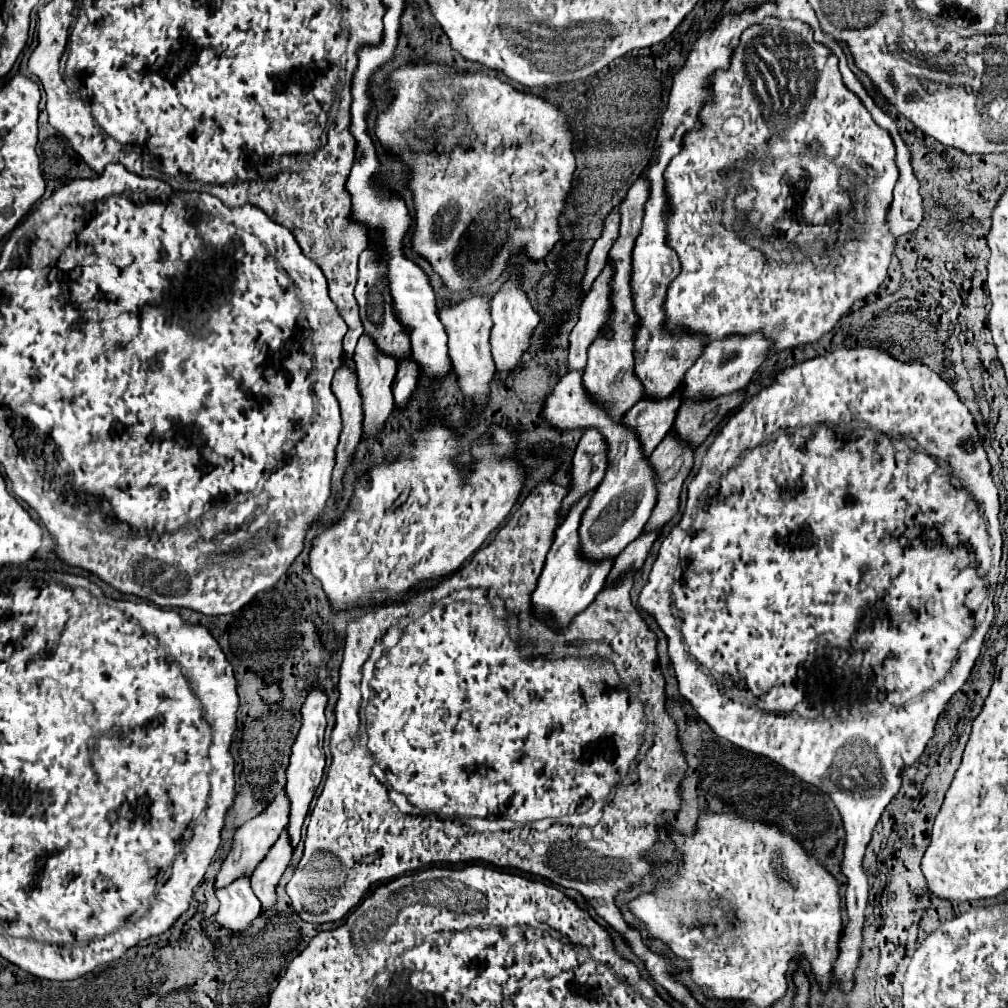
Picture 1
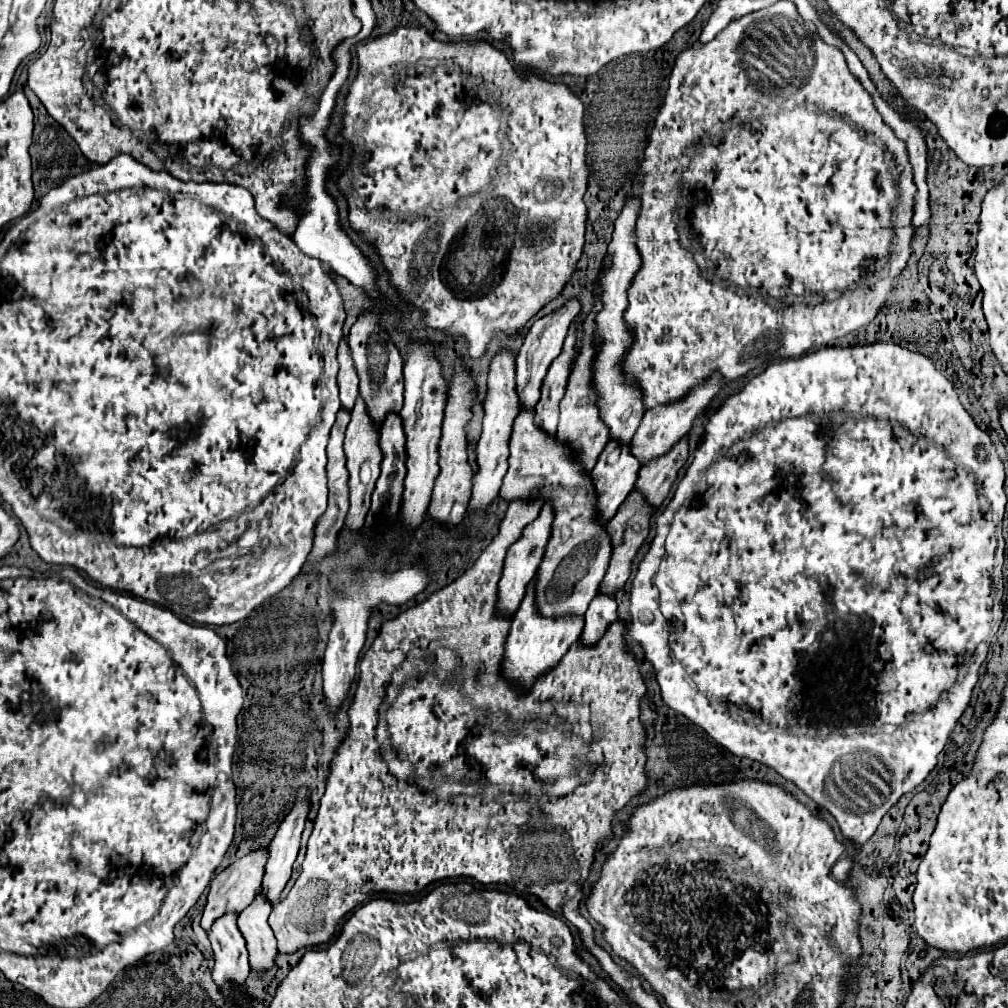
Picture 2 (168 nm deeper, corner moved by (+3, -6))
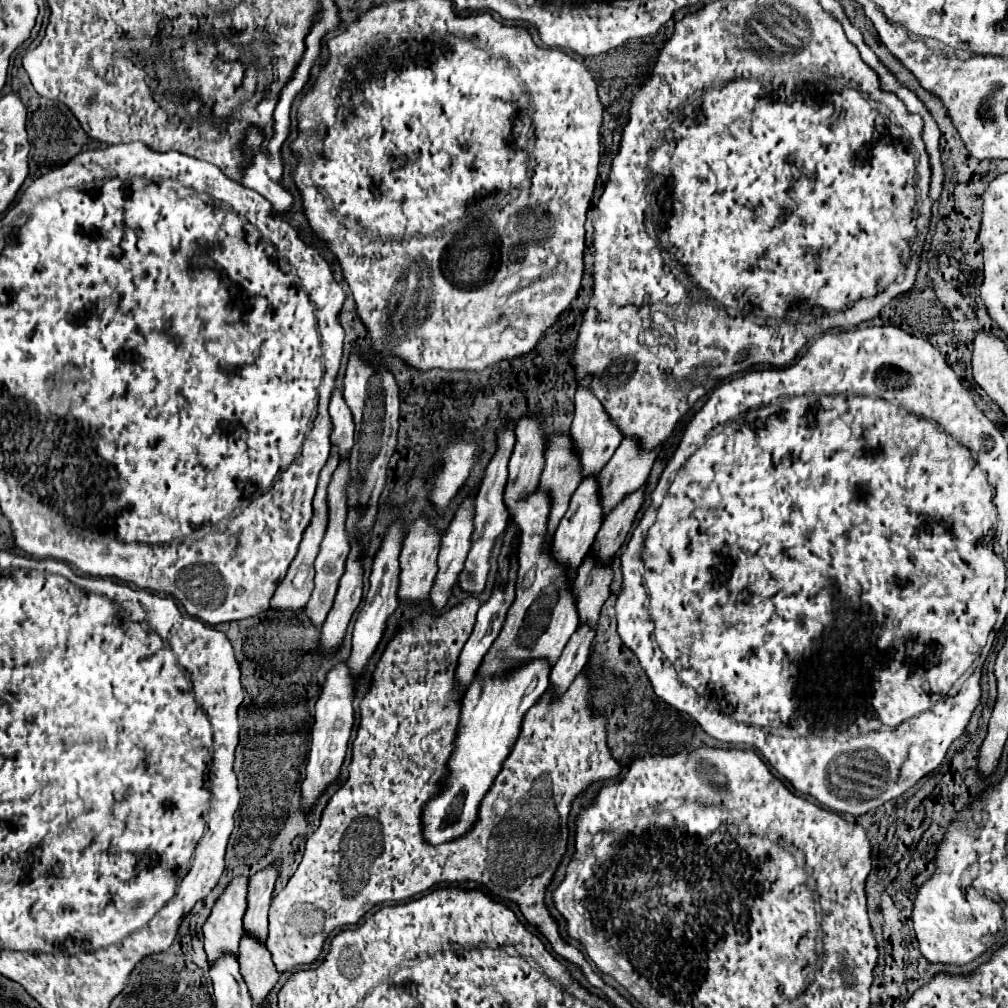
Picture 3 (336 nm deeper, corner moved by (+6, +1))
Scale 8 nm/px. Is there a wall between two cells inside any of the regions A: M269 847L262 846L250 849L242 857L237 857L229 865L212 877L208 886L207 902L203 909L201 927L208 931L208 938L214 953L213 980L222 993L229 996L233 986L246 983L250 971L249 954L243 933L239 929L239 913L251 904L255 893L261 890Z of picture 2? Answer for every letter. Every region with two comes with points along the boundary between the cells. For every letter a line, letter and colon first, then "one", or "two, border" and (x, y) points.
A: two, border (238, 913), (233, 910), (226, 911), (210, 926), (209, 930)

